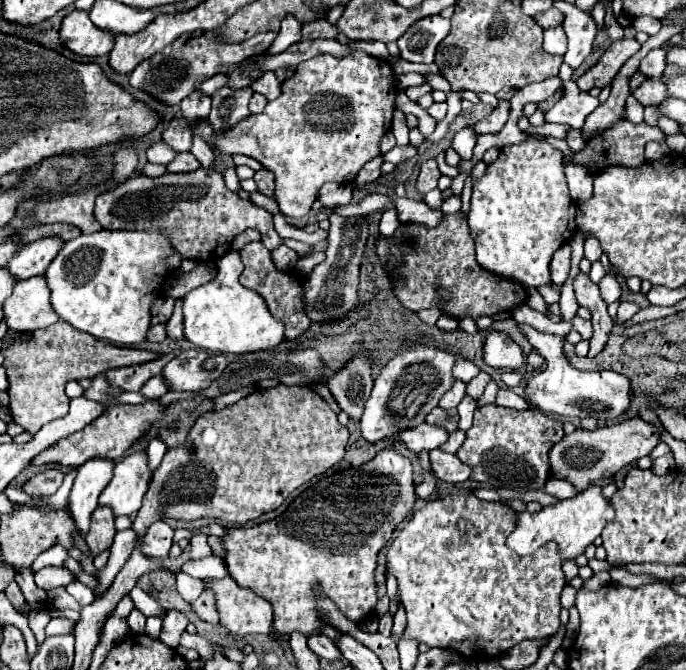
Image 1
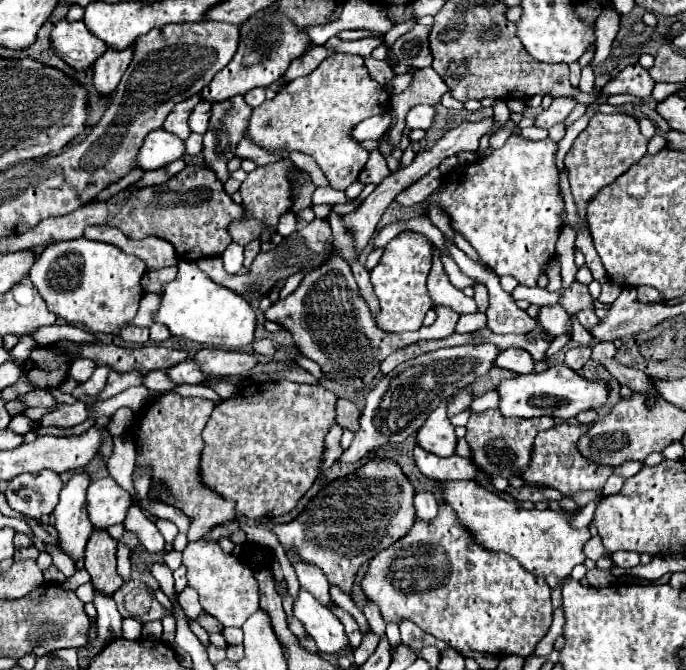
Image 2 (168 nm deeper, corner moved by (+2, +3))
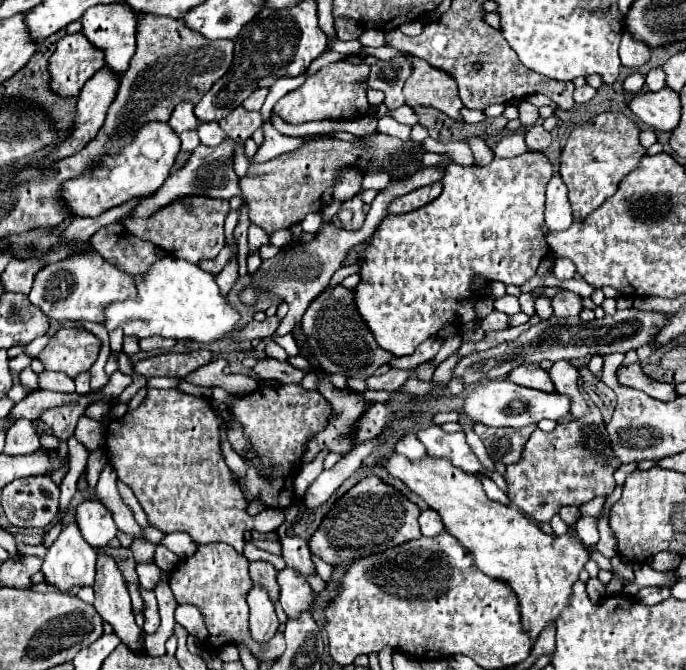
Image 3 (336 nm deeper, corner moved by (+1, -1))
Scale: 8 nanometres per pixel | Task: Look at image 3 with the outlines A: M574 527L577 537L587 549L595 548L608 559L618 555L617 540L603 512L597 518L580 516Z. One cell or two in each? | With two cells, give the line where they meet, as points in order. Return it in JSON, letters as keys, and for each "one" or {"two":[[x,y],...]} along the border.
{"A":{"two":[[596,518],[599,538],[595,547]]}}

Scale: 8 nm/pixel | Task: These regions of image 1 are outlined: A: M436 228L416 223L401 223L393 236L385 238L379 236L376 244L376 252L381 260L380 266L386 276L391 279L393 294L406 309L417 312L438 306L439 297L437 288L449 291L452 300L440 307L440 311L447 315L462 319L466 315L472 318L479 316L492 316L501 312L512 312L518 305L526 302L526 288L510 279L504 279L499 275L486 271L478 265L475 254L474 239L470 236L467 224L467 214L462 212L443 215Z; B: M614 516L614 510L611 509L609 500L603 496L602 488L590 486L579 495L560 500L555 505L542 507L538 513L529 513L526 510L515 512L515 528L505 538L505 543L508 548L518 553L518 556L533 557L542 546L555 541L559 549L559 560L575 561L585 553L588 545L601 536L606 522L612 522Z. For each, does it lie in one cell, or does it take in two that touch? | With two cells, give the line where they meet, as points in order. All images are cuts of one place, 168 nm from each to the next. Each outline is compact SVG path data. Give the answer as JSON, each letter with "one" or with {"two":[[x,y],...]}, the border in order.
{"A":"one","B":"one"}

